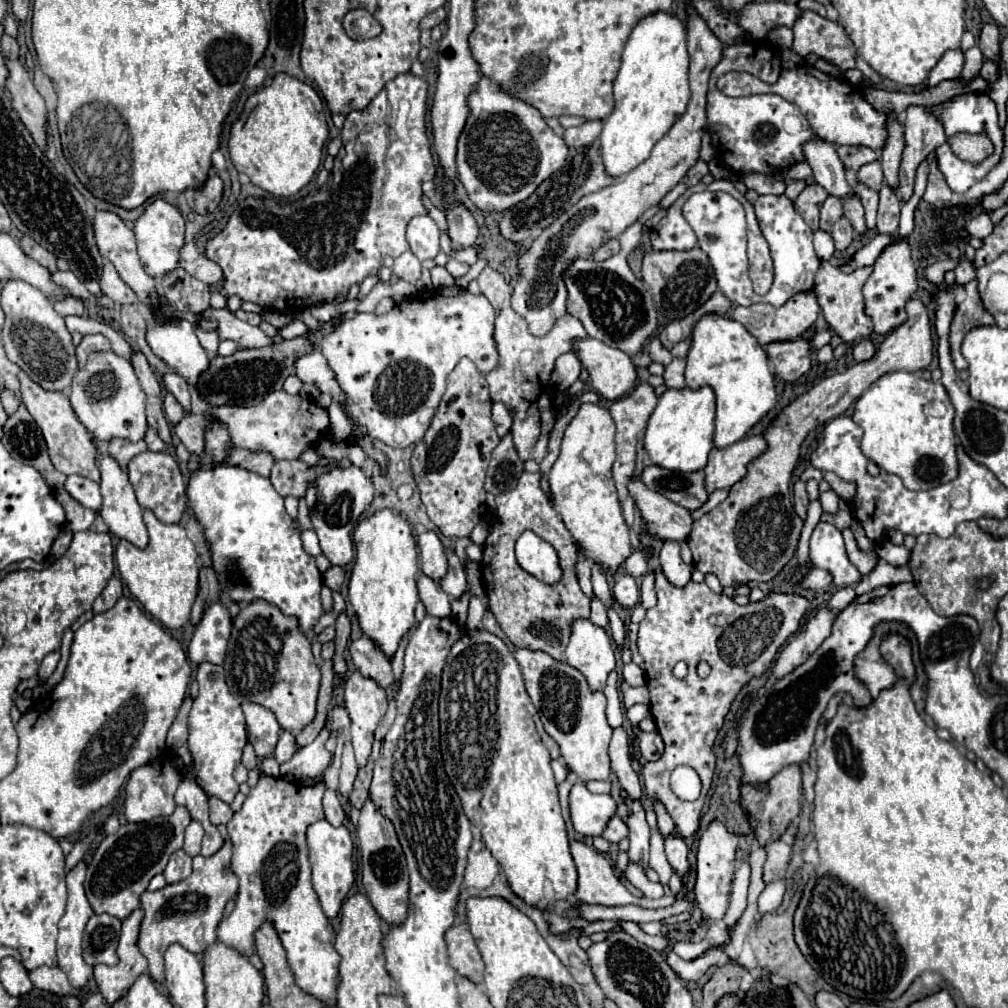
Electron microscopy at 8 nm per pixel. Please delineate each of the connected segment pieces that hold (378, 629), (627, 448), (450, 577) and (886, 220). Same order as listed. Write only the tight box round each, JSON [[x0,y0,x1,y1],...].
[[348,510,418,658],[610,382,658,502],[438,552,466,600],[878,186,902,234]]

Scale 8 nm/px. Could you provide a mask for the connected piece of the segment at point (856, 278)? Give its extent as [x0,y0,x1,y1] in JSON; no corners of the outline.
[814,262,872,344]

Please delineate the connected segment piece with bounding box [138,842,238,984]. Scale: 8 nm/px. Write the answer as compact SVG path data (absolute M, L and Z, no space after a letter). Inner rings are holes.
M226 842L210 858L196 856L192 862L192 874L186 880L140 896L144 918L140 922L138 948L148 960L146 972L154 982L164 982L164 952L170 944L180 944L192 954L204 954L206 948L216 942L216 926L222 920L224 906L238 892L238 878L232 872L226 872L230 858L232 844Z

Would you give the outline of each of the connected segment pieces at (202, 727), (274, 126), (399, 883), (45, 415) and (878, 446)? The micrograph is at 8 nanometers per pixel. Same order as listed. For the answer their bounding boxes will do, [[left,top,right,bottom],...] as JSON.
[[188,664,246,804],[228,74,328,196],[358,798,408,924],[18,372,100,482],[854,372,958,490]]

